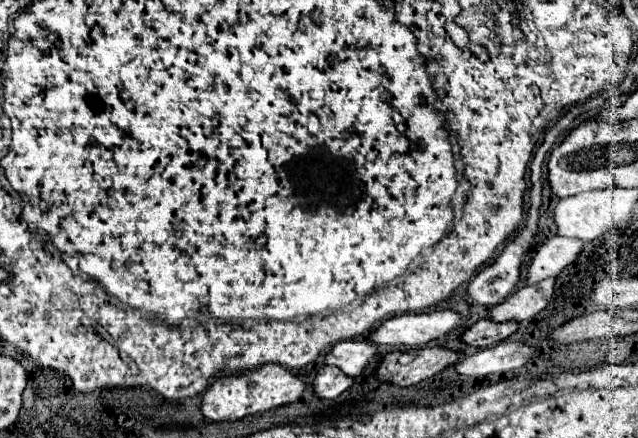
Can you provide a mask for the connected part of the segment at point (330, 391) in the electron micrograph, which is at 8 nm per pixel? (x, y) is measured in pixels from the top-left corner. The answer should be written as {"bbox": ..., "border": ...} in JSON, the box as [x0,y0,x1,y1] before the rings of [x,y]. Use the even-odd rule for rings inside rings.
{"bbox":[312,365,352,399],"border":[[[330,365],[320,367],[320,371],[312,381],[314,395],[320,399],[336,399],[350,385],[352,385],[352,377],[344,375],[338,367],[330,367]]]}

